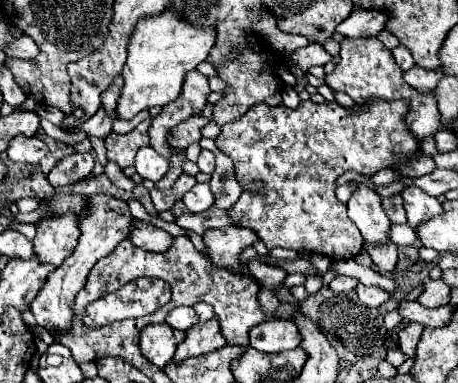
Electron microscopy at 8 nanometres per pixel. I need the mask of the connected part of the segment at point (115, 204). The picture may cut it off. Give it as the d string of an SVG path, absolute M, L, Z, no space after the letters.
M92 195L90 199L90 205L88 205L88 211L82 213L80 217L80 238L72 257L68 257L58 269L54 269L50 275L48 275L48 281L44 285L44 289L40 289L38 297L32 301L32 313L36 317L36 323L40 327L46 327L46 329L68 329L70 323L72 323L72 315L74 315L74 297L76 293L80 291L80 287L84 285L86 277L88 277L88 271L94 267L96 261L100 261L102 257L110 255L116 245L126 239L130 235L130 225L134 221L134 217L130 215L130 209L128 209L128 203L118 199L118 197L112 197L112 195Z

